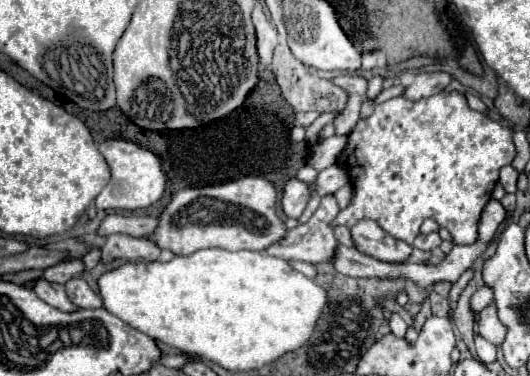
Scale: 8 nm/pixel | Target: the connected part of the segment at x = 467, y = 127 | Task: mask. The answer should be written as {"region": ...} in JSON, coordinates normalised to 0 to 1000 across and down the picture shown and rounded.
{"region":[[[828,245],[791,271],[764,266],[760,255],[738,261],[708,282],[704,303],[692,319],[677,319],[658,356],[658,383],[640,420],[640,436],[655,447],[670,495],[670,521],[662,543],[636,569],[628,601],[666,601],[685,580],[696,580],[742,633],[779,649],[794,590],[817,580],[851,617],[858,649],[892,649],[900,638],[904,574],[926,532],[942,452],[945,441],[964,436],[968,420],[968,351],[930,324],[923,309],[889,293],[874,245]]]}

